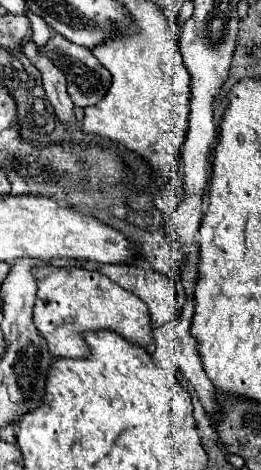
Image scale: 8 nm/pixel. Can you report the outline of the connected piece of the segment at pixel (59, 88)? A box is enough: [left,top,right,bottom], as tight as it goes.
[23,41,75,127]

